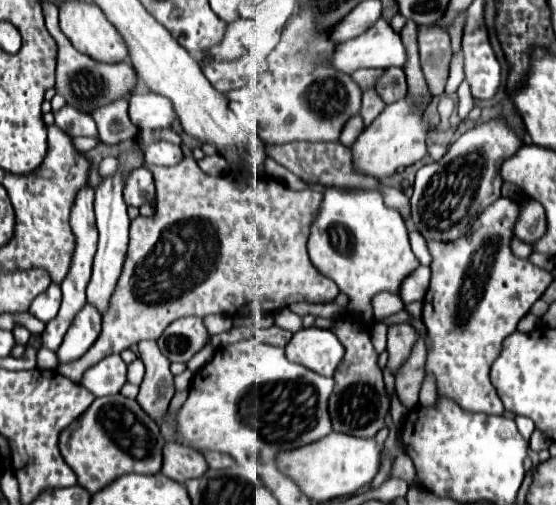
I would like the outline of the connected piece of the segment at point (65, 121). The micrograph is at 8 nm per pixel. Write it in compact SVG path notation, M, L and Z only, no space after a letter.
M63 106L61 110L53 114L55 114L55 124L71 136L95 136L97 134L97 126L91 114L83 114L81 110L75 110L75 106Z

